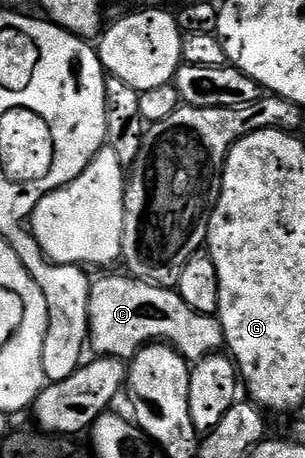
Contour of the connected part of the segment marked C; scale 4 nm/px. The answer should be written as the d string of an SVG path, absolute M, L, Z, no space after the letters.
M124 272L91 283L89 332L91 349L93 346L97 355L121 360L130 360L143 346L162 342L195 364L224 346L219 317L194 312L175 289L143 282Z

